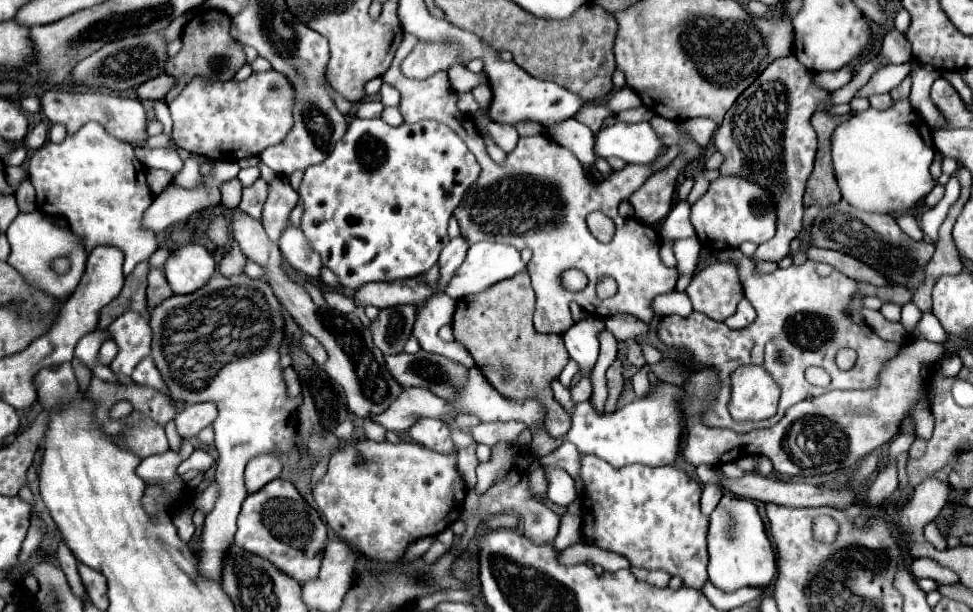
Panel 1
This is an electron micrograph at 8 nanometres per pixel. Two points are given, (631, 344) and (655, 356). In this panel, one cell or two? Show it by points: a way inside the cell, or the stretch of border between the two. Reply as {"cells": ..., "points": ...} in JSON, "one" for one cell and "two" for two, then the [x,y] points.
{"cells":"two","points":[[639,340],[641,355],[643,355],[647,363]]}

